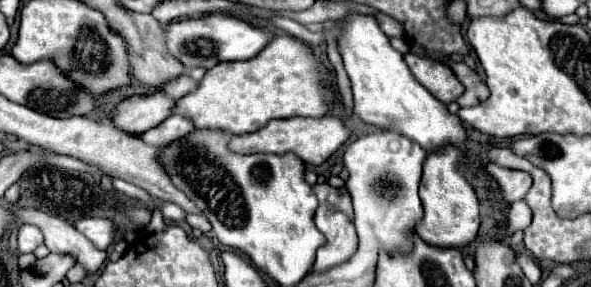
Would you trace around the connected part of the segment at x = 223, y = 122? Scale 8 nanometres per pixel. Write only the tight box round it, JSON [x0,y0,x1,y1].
[172,35,335,135]

